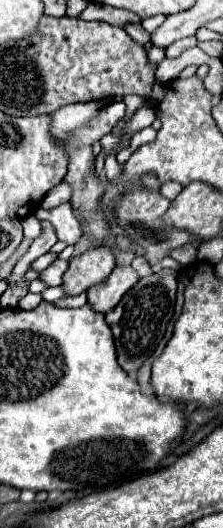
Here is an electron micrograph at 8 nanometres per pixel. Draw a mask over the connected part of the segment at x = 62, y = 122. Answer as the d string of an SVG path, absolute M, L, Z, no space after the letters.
M86 102L86 104L68 104L52 114L52 134L60 140L64 140L72 130L80 128L84 122L94 118L98 110L102 108L102 102Z

